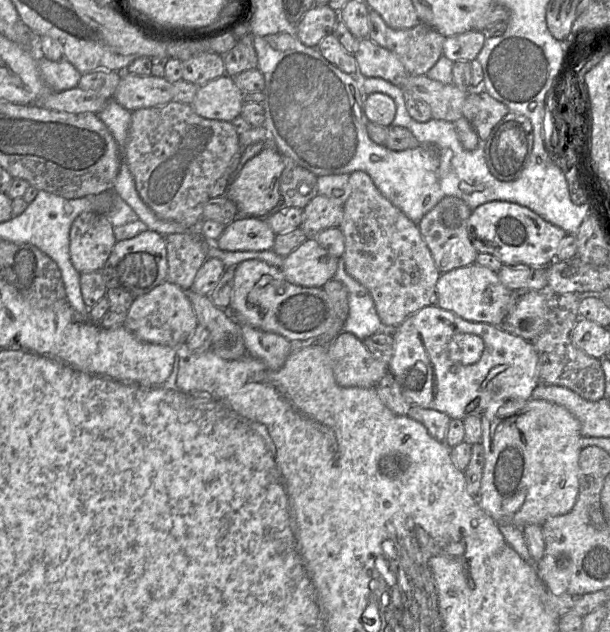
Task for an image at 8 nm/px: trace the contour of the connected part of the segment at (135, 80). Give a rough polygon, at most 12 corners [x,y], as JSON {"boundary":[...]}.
{"boundary":[[124,71],[112,99],[130,112],[173,100],[164,77]]}

